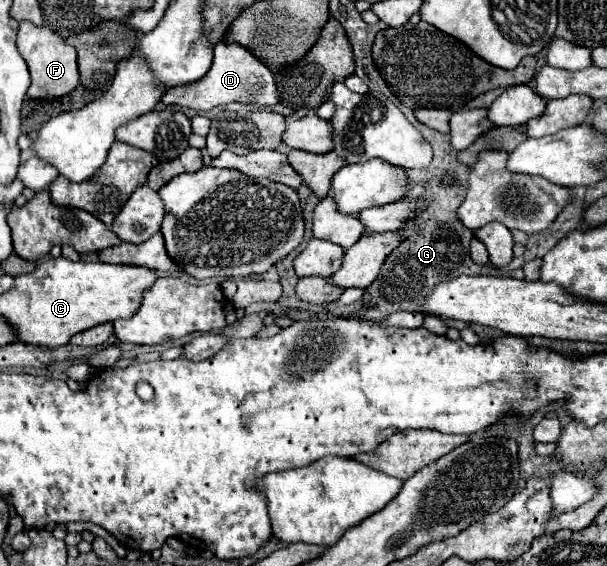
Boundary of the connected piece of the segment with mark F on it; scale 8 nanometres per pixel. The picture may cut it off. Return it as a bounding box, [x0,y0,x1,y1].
[18,21,78,99]

